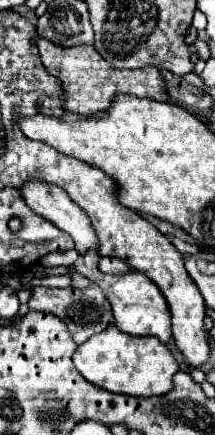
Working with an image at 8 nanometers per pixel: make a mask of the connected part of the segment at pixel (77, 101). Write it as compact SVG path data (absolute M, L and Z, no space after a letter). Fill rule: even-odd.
M37 37L37 49L43 59L45 69L51 75L55 75L57 79L61 79L61 83L67 91L67 101L65 101L67 111L91 117L91 115L97 115L97 113L109 109L109 103L121 93L135 95L135 97L149 97L155 101L169 99L169 93L165 91L165 79L163 79L161 71L153 65L141 67L141 69L115 69L97 53L95 47L89 47L89 45L61 47L61 45L55 45L41 37Z

